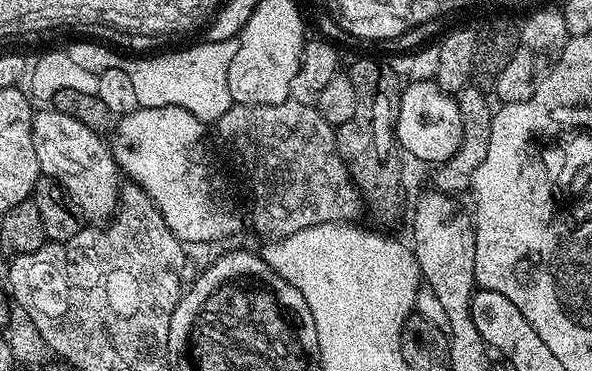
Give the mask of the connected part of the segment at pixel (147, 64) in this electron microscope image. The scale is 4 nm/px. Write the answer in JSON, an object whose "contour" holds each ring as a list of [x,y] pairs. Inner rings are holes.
{"contour":[[[237,37],[222,42],[202,40],[190,49],[177,49],[174,53],[161,53],[158,57],[137,57],[134,61],[129,57],[120,57],[115,50],[96,45],[93,41],[77,41],[67,49],[71,60],[86,71],[96,74],[112,69],[127,71],[135,86],[135,99],[140,108],[183,108],[206,123],[216,123],[235,104],[227,87],[227,71],[231,71],[231,59],[235,59],[235,51],[239,51]]]}

